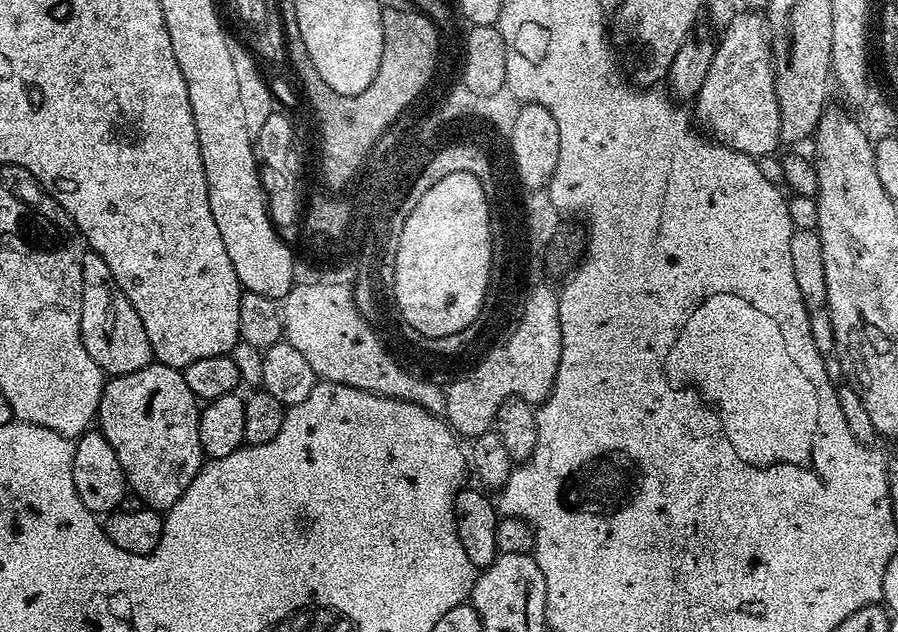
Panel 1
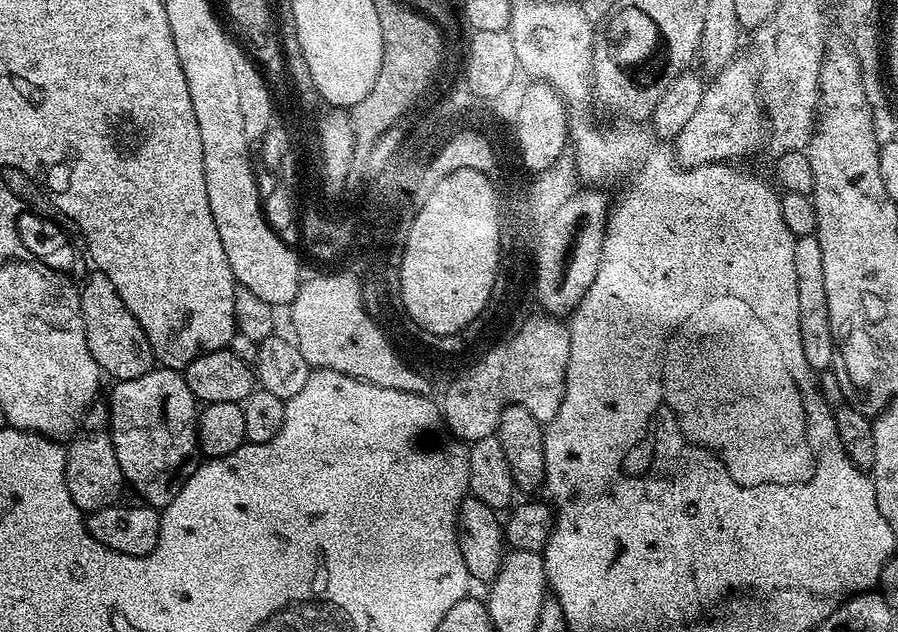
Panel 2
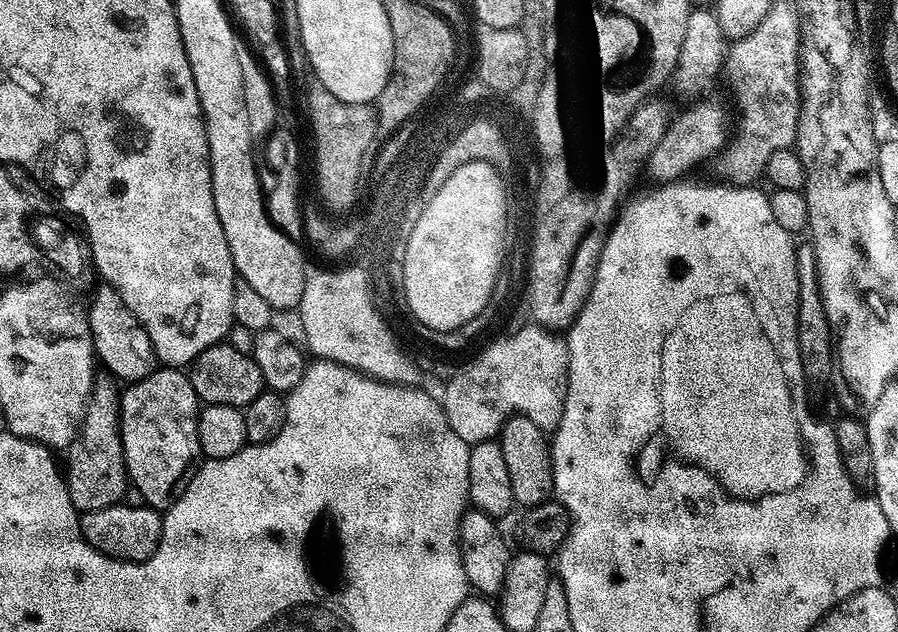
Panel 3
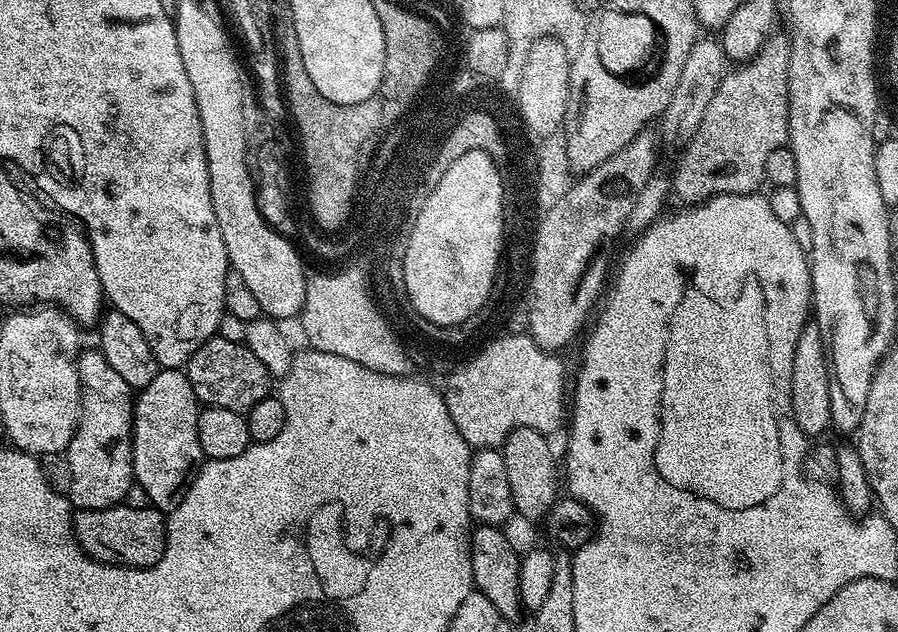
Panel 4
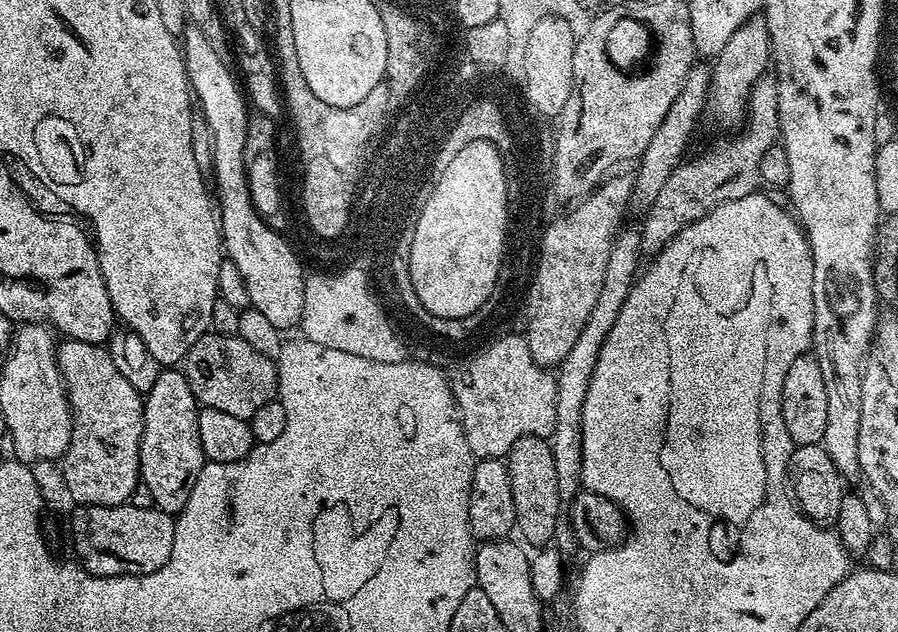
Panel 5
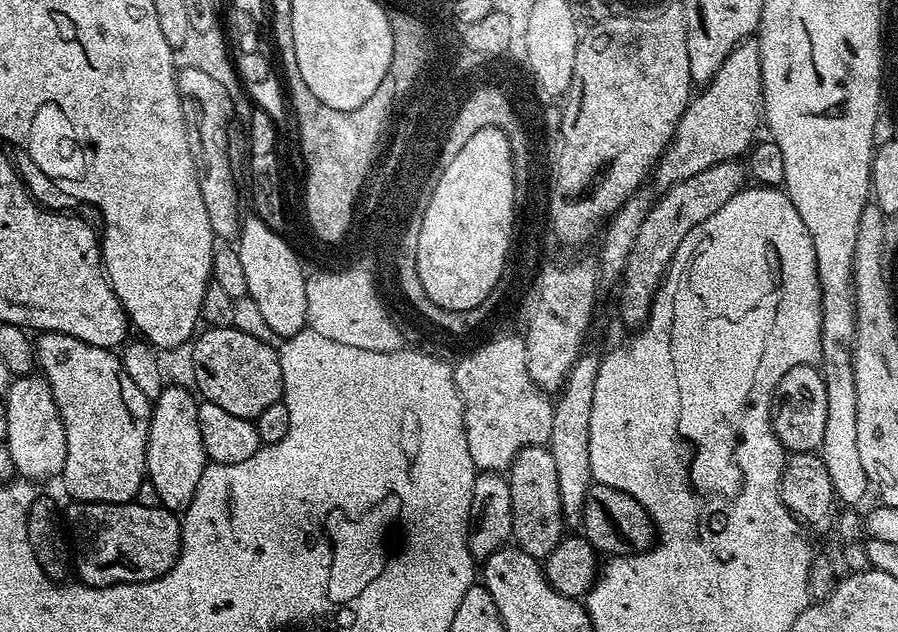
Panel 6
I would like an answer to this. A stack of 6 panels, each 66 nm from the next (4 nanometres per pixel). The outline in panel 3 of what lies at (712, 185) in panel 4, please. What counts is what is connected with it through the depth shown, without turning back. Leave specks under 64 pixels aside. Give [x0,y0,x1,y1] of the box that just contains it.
[714,7,802,186]

